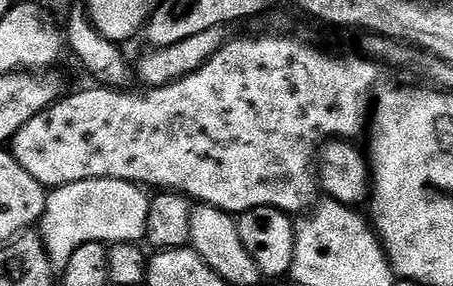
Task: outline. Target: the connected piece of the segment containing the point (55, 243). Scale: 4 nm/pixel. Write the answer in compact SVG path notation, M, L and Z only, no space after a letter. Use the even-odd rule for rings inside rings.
M120 179L77 181L48 194L37 234L43 240L52 268L62 269L81 245L139 243L147 234L148 215L149 195L140 184Z

